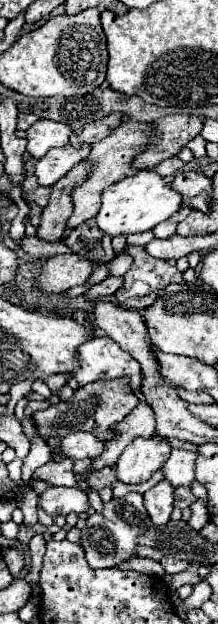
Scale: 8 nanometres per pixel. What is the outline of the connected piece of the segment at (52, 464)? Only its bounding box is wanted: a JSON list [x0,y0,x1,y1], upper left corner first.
[33,459,77,487]

